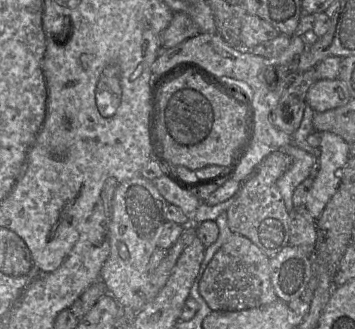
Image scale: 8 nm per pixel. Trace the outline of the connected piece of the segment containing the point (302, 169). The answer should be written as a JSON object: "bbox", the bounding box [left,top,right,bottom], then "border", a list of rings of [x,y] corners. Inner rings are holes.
{"bbox":[277,142,316,212],"border":[[[293,142],[277,151],[283,151],[293,159],[291,167],[277,181],[286,210],[290,212],[294,207],[292,200],[294,190],[309,177],[310,171],[316,162],[316,157],[297,147]]]}

